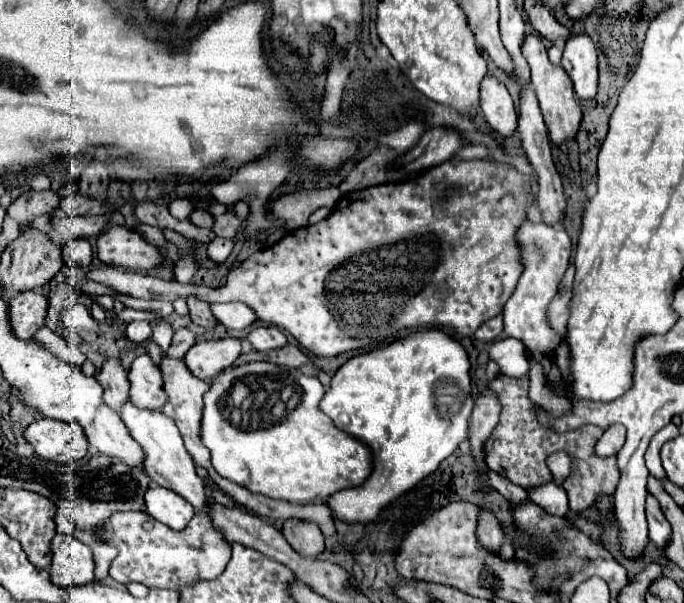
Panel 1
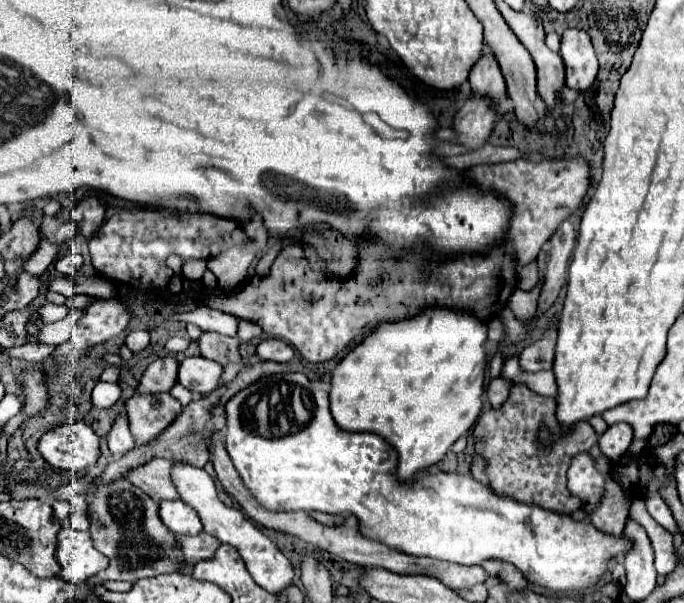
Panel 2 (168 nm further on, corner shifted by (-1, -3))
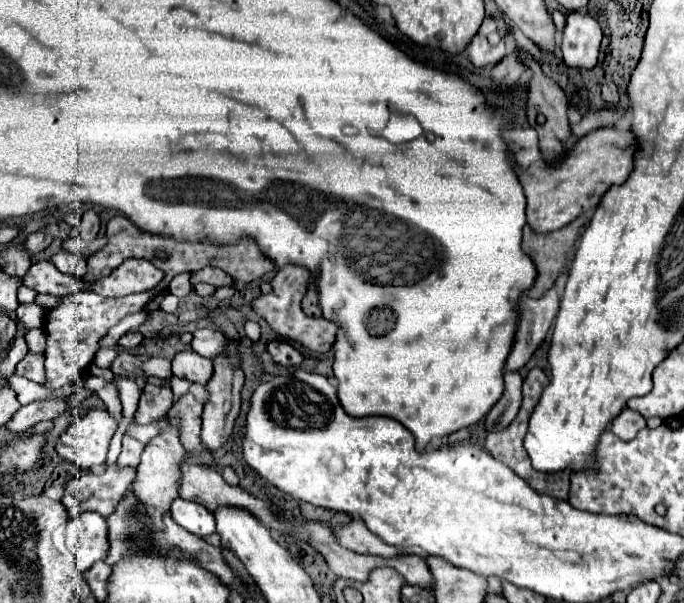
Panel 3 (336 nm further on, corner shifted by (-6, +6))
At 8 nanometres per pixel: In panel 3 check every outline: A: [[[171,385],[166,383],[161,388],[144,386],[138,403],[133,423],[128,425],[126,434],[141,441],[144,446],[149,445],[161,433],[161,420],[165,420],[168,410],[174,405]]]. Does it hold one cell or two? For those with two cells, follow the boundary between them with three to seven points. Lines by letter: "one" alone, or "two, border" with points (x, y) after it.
A: two, border (132, 423), (138, 426), (159, 423)

